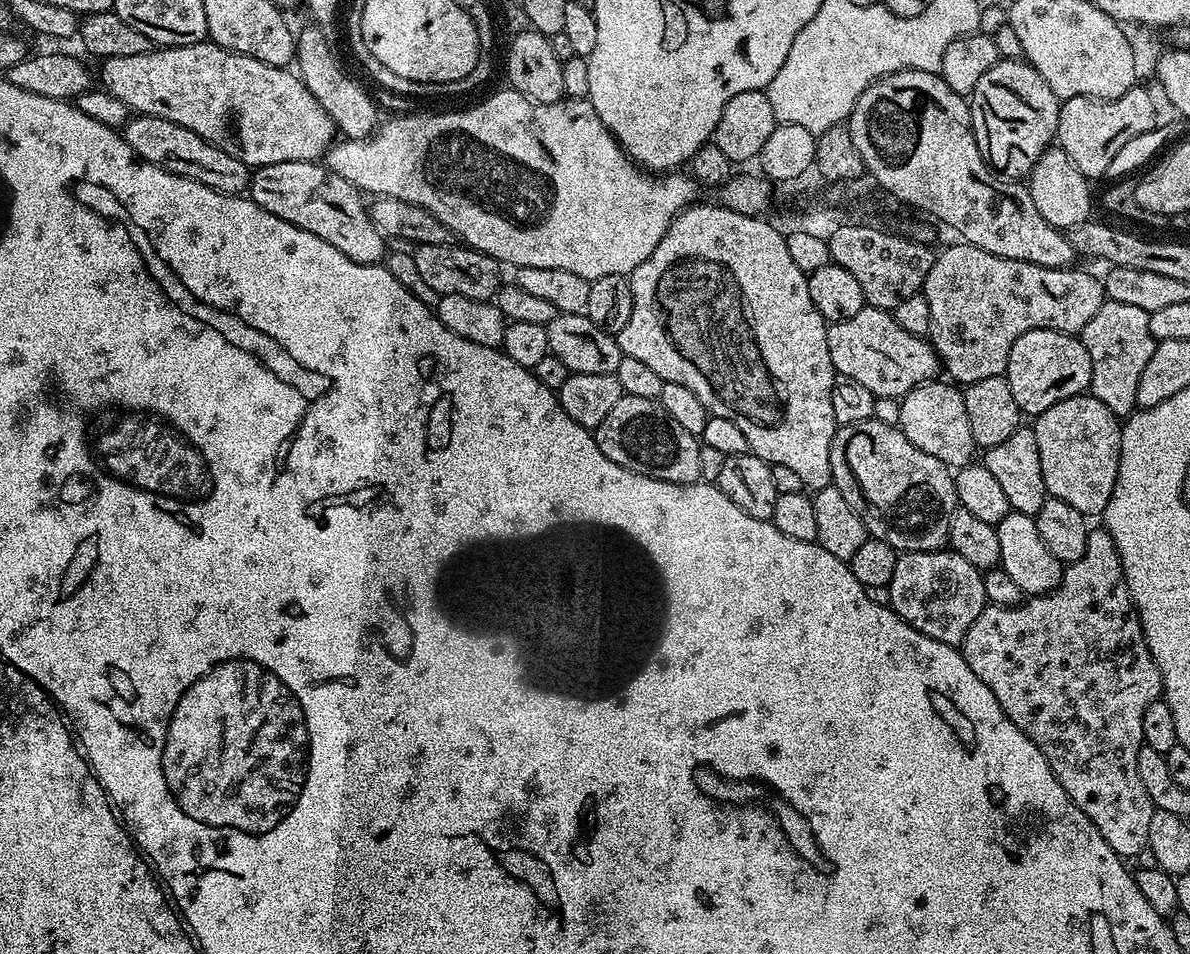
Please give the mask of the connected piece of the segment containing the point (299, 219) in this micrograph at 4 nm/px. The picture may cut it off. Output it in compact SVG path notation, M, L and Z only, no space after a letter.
M315 160L302 162L274 162L259 165L253 171L250 185L250 199L262 210L270 210L274 218L282 218L282 222L290 222L302 230L310 230L310 234L318 234L322 242L330 242L334 250L342 250L346 258L359 264L380 264L386 256L386 238L378 230L374 230L374 222L370 222L369 205L355 184L346 182L338 174L334 174L323 163Z

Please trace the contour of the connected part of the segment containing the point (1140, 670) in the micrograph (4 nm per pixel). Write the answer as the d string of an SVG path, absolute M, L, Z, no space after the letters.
M1093 527L1088 533L1088 545L1082 558L1065 567L1062 582L1052 592L1041 596L1029 596L1013 608L988 604L982 610L982 614L974 618L974 626L966 630L962 651L970 670L974 670L974 674L982 678L986 686L990 686L994 698L998 698L998 706L1002 706L1006 718L1010 718L1010 722L1014 722L1014 726L1018 726L1018 730L1022 730L1022 734L1026 734L1026 738L1030 738L1030 742L1034 742L1034 746L1042 750L1046 762L1050 762L1050 770L1054 770L1058 782L1062 782L1062 790L1066 790L1074 806L1078 806L1078 810L1082 810L1082 814L1086 814L1086 818L1090 818L1090 822L1098 826L1098 834L1106 838L1110 850L1114 850L1122 858L1134 858L1143 848L1147 848L1150 838L1150 818L1154 818L1156 809L1152 807L1150 794L1146 794L1146 786L1142 786L1142 778L1138 775L1138 750L1144 747L1142 714L1146 714L1146 706L1150 702L1161 699L1164 683L1158 666L1146 646L1142 622L1136 612L1130 590L1126 586L1126 578L1120 565L1118 550L1114 546L1114 538L1110 538L1110 534L1104 531L1103 527Z

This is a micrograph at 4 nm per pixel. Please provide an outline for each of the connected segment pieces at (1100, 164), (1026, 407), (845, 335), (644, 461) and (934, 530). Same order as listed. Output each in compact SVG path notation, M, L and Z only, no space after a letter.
M1133 86L1129 92L1122 94L1122 98L1113 100L1079 96L1061 103L1056 131L1058 146L1066 150L1070 162L1074 162L1074 166L1078 166L1078 170L1089 181L1096 182L1096 179L1105 175L1107 166L1126 142L1157 126L1156 104L1151 94L1140 87Z
M1039 328L1030 330L1010 346L1006 379L1014 402L1025 417L1041 416L1054 402L1087 393L1090 388L1090 354L1075 335Z
M865 306L862 310L858 310L858 314L854 314L854 318L846 318L837 324L829 323L828 345L830 346L832 365L836 367L837 373L862 382L862 386L869 388L877 397L894 396L902 398L918 385L927 384L929 380L937 379L942 368L940 358L931 343L923 336L910 334L910 330L902 330L902 326L898 326L898 322L893 318L891 311L882 308Z
M621 396L618 406L614 406L594 429L594 435L602 454L626 470L671 484L694 484L700 480L698 454L701 441L692 436L690 430L678 426L678 422L674 422L655 400Z
M874 418L866 422L842 424L830 446L832 484L842 490L842 498L862 518L869 537L881 540L901 552L939 552L948 543L950 518L958 507L956 502L956 477L953 469L938 462L910 442L897 426L886 426Z

